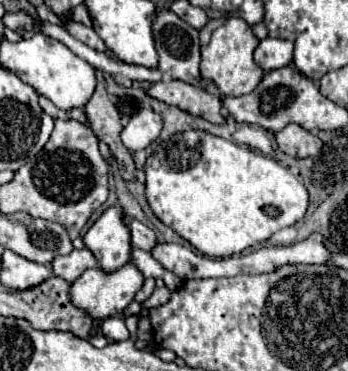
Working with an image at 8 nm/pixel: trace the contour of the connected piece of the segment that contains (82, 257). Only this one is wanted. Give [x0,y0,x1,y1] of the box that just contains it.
[51,249,97,283]

